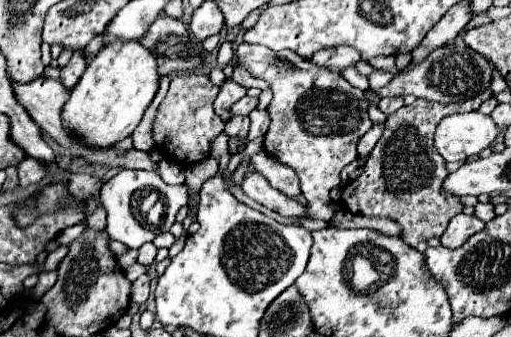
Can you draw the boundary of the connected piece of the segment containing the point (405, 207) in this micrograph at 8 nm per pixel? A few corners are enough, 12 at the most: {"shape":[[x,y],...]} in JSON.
{"shape":[[493,93],[417,99],[389,115],[363,175],[343,187],[353,215],[403,227],[411,247],[463,211],[441,195],[433,131]]}

